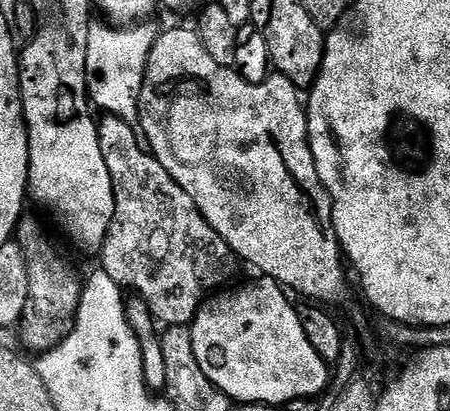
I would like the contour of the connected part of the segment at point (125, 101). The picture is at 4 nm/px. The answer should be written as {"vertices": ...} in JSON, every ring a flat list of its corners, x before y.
{"vertices":[[153,20,146,21,144,24,134,24,128,28,114,28,104,21,101,22,94,21,90,25,87,40,85,73,89,101,98,111,101,109,105,114,119,116,127,120,127,124,136,127,141,121,139,96,143,88,147,60,151,48,157,43,159,29,157,30]]}

